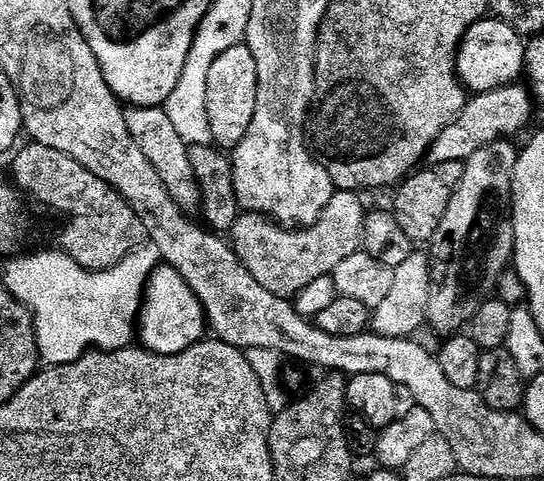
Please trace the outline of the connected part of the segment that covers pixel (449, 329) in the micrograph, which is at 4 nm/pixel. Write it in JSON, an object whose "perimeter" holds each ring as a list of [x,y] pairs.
{"perimeter":[[[511,139],[499,140],[493,144],[482,146],[482,150],[470,154],[470,158],[464,161],[464,173],[462,174],[462,182],[458,182],[458,190],[454,190],[454,198],[450,198],[450,207],[446,209],[446,215],[442,217],[442,226],[438,226],[438,230],[434,234],[434,238],[430,241],[430,298],[426,302],[426,324],[430,329],[440,335],[440,338],[455,336],[461,330],[467,329],[470,318],[474,318],[474,314],[478,310],[478,306],[484,303],[497,291],[500,283],[500,275],[509,271],[510,265],[513,263],[512,251],[514,250],[514,226],[512,225],[512,175],[514,174],[514,166],[518,155],[518,148]]]}

